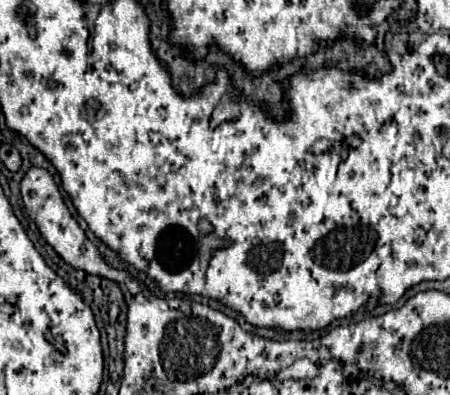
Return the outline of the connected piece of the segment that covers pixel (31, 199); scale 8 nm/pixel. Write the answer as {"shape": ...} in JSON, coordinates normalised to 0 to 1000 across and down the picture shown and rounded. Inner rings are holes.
{"shape":[[[80,420],[67,425],[58,435],[58,446],[49,451],[44,486],[49,486],[49,511],[53,511],[53,527],[58,527],[62,547],[80,562],[80,572],[84,572],[89,592],[98,597],[98,608],[124,633],[124,643],[147,668],[156,668],[169,684],[187,684],[191,694],[227,699],[227,704],[249,709],[249,678],[222,653],[222,643],[209,628],[209,618],[191,603],[187,582],[160,552],[160,542],[151,537],[151,527],[147,527],[133,486],[129,486],[129,471],[124,471],[120,451],[98,425],[80,425]]]}

